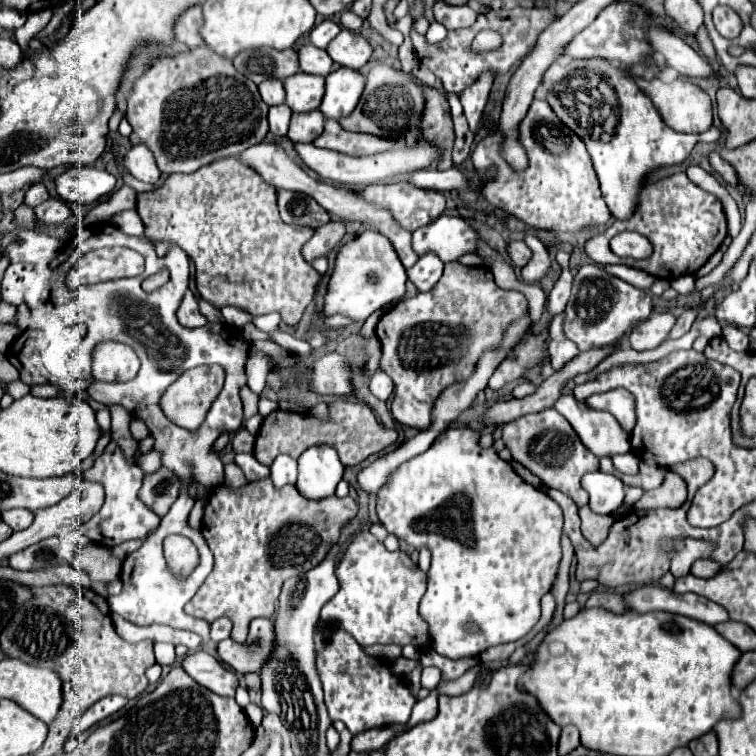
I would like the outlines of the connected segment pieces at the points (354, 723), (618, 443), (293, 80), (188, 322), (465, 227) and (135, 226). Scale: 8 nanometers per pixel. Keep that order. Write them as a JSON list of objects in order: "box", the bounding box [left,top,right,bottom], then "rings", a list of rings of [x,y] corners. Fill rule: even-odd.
[{"box":[316,630,416,734],"rings":[[[338,630],[324,650],[318,652],[316,664],[330,718],[334,722],[342,720],[352,734],[390,724],[406,724],[410,720],[410,712],[416,700],[408,690],[408,682],[390,674],[388,662],[366,656],[358,642],[346,634],[346,630]]]},{"box":[554,396,630,458],"rings":[[[560,396],[554,408],[572,424],[582,444],[598,458],[630,452],[630,434],[610,416],[610,412],[594,410],[574,396]]]},{"box":[284,72,324,112],"rings":[[[298,72],[284,80],[286,104],[292,112],[310,112],[316,110],[324,96],[324,78]]]},{"box":[176,290,208,328],"rings":[[[186,290],[176,314],[178,314],[178,322],[182,326],[188,326],[188,328],[198,328],[198,326],[204,326],[208,322],[206,316],[200,314],[198,298],[192,294],[192,290]]]},{"box":[412,216,482,262],"rings":[[[440,216],[412,234],[412,246],[420,256],[434,250],[442,262],[452,262],[464,254],[476,252],[480,240],[482,236],[458,216]]]},{"box":[111,210,144,236],"rings":[[[124,210],[111,219],[114,226],[130,236],[144,236],[144,225],[136,210]]]}]

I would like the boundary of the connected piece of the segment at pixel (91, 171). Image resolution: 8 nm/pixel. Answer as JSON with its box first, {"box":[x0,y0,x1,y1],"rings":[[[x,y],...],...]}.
{"box":[54,166,116,204],"rings":[[[70,166],[54,178],[54,184],[64,202],[94,204],[114,190],[116,178],[110,172],[92,166]]]}

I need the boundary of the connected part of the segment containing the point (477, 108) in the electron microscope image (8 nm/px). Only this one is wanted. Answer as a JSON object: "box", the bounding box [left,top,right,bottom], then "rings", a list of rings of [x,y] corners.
{"box":[460,74,494,132],"rings":[[[482,74],[482,78],[478,78],[478,82],[474,82],[474,86],[470,86],[470,90],[462,90],[462,94],[460,94],[464,116],[468,118],[472,132],[478,132],[478,128],[480,128],[480,118],[482,118],[484,106],[488,102],[492,82],[494,82],[494,74]]]}

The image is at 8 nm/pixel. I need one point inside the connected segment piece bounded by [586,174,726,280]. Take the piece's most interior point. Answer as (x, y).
(685, 225)

